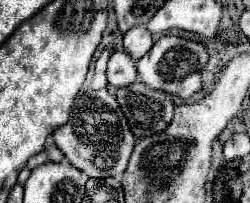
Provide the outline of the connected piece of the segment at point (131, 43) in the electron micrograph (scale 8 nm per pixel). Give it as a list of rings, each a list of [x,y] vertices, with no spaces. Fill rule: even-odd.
[[[134,27],[124,35],[124,51],[132,59],[142,59],[154,45],[154,39],[146,27]]]

